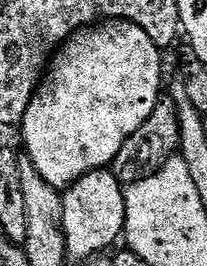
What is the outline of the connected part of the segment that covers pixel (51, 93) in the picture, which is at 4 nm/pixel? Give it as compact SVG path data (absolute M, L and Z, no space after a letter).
M105 20L100 24L86 26L72 34L62 46L54 53L39 85L37 91L33 94L31 104L25 113L25 119L21 121L19 133L25 137L25 150L28 161L32 162L35 169L39 172L39 176L43 176L43 180L51 186L58 188L68 188L73 183L80 180L85 174L89 174L93 170L99 170L108 167L114 156L119 152L121 145L127 141L147 120L147 116L151 116L151 112L155 108L155 104L162 97L161 94L161 58L162 51L147 36L142 26L136 26L134 22L122 22L120 20Z

